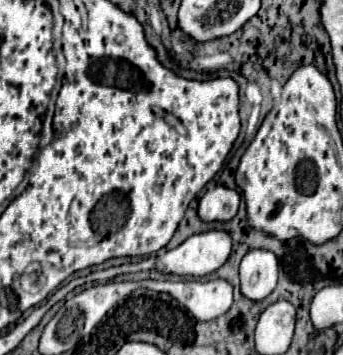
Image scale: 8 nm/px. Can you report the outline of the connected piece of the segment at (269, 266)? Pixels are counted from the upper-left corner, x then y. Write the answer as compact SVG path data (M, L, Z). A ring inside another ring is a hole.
M255 248L247 252L239 266L241 292L249 300L263 300L277 286L279 260L271 250Z

